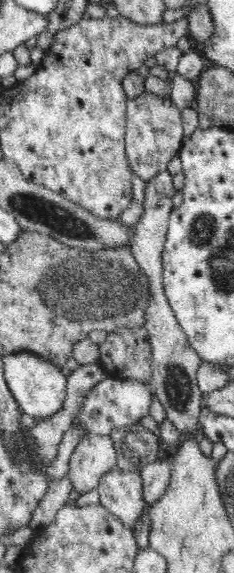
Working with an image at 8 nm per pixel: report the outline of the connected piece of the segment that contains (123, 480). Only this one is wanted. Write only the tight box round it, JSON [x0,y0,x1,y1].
[99,467,142,531]

